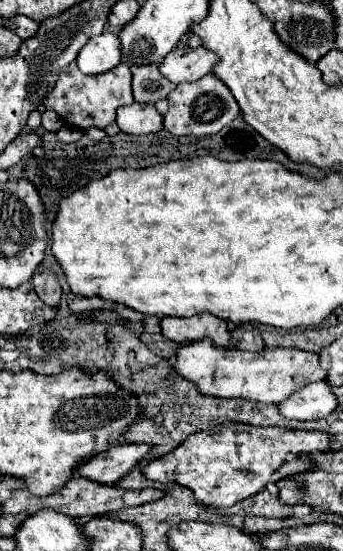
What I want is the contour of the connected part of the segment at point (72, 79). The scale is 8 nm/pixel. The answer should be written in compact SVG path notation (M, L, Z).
M75 63L67 65L51 93L45 97L45 107L55 109L57 115L71 127L77 127L81 131L89 127L101 127L105 129L109 123L115 121L115 111L121 105L133 103L133 91L131 91L131 69L125 63L119 63L107 73L101 75L85 75L77 69Z

